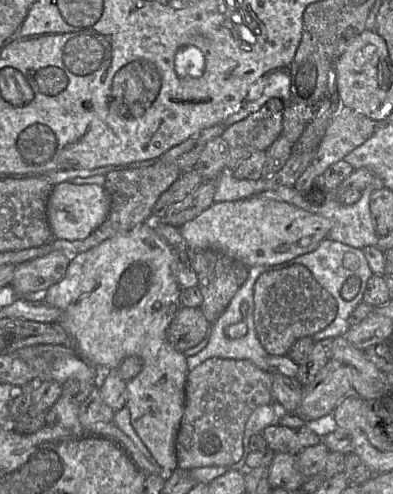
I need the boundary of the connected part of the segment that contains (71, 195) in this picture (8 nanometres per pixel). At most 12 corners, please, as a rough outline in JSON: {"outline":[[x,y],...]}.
{"outline":[[61,182],[47,203],[52,239],[82,240],[107,218],[104,186]]}

